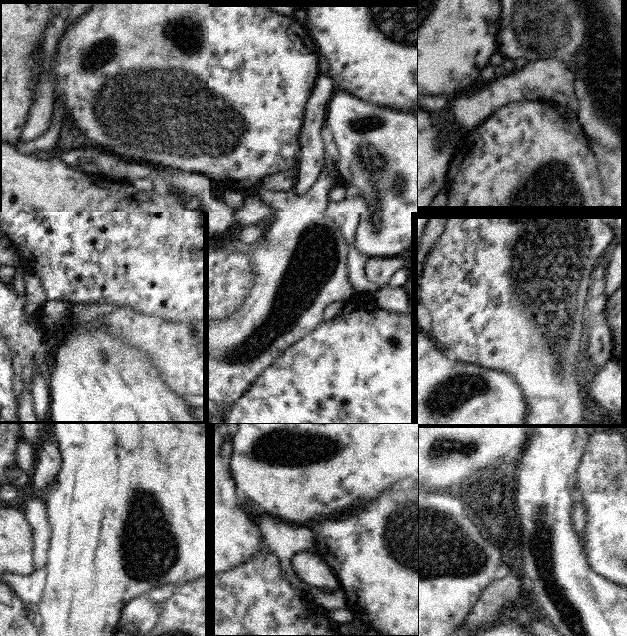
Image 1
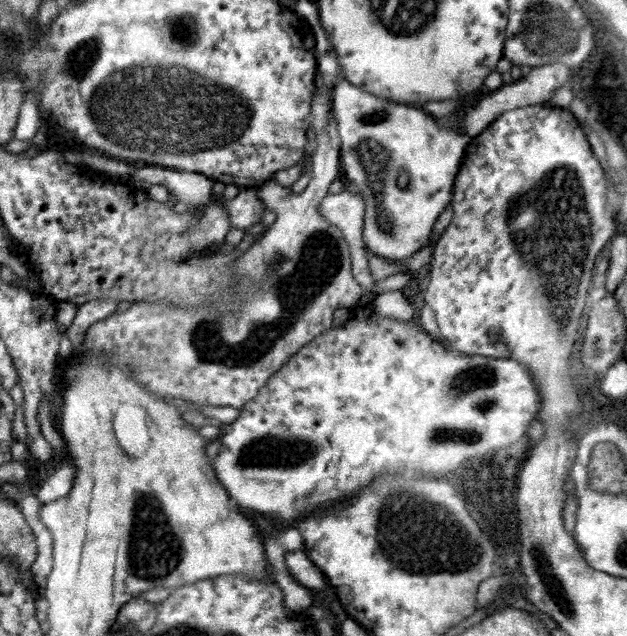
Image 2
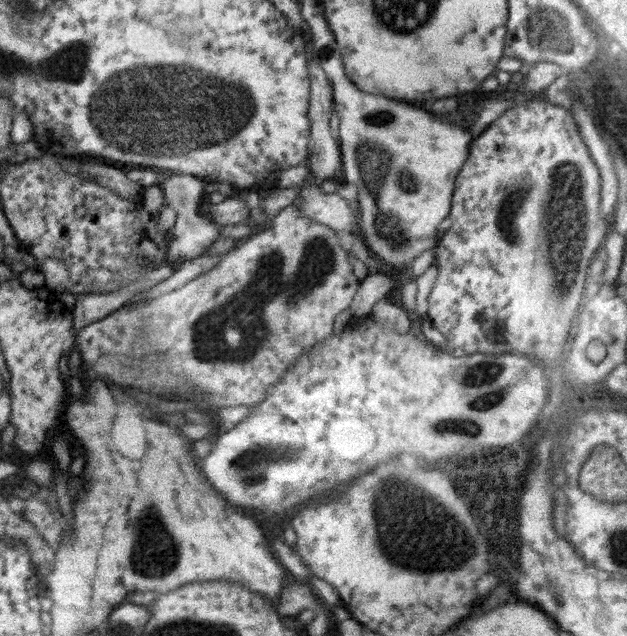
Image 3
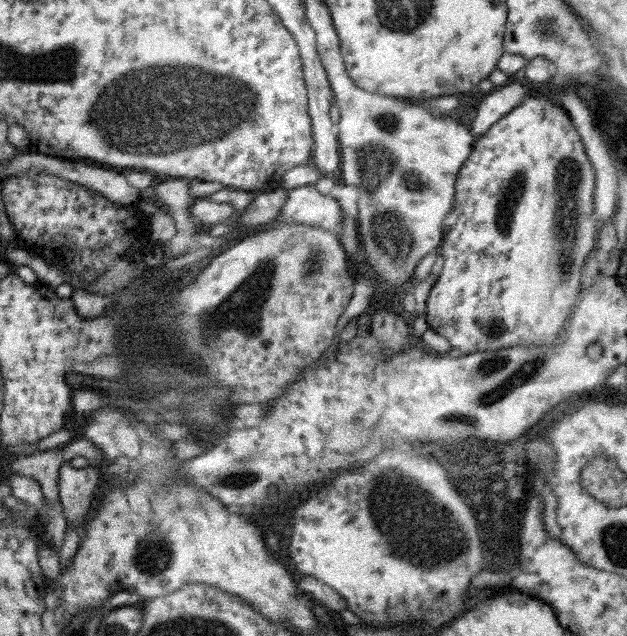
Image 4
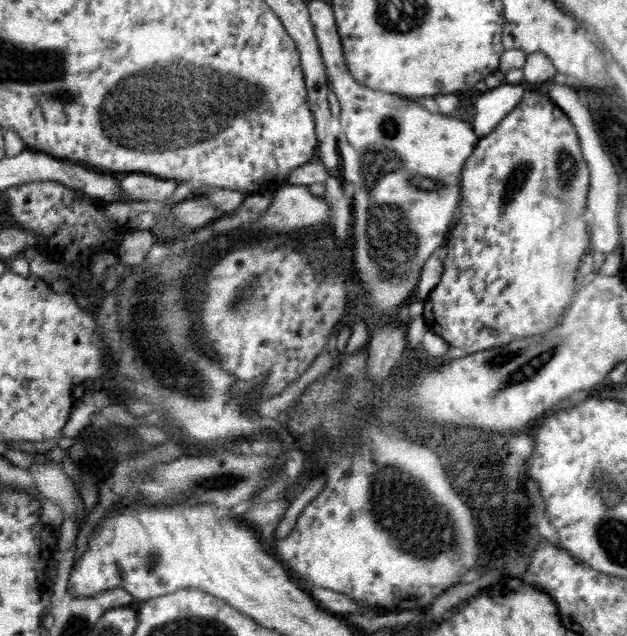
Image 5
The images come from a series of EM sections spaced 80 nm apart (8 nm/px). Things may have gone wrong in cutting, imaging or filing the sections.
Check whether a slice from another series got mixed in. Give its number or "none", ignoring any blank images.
none

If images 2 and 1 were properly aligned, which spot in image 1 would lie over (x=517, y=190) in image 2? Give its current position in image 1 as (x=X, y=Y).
(x=511, y=183)

